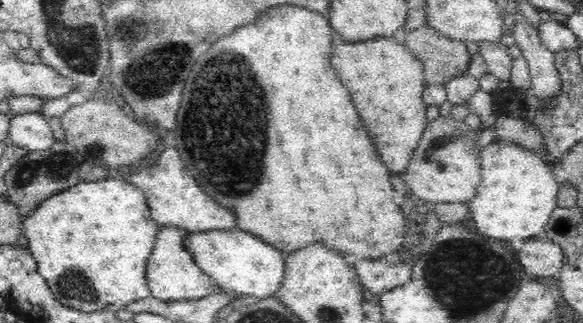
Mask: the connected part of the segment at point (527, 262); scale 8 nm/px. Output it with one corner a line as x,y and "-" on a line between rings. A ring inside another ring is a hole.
539,237
522,246
518,258
526,273
558,279
564,268
564,247
552,239

